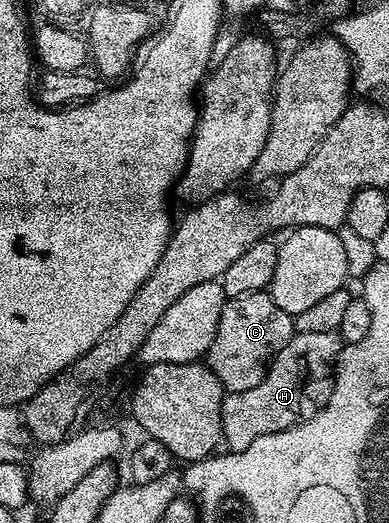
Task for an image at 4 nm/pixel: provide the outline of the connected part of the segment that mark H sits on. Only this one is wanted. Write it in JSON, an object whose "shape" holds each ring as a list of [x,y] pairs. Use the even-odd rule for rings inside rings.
{"shape":[[[294,332],[294,335],[269,362],[259,387],[242,393],[225,393],[221,403],[221,439],[232,452],[238,453],[255,439],[279,431],[287,431],[309,421],[329,400],[330,386],[326,384],[340,358],[343,342],[338,332]]]}

